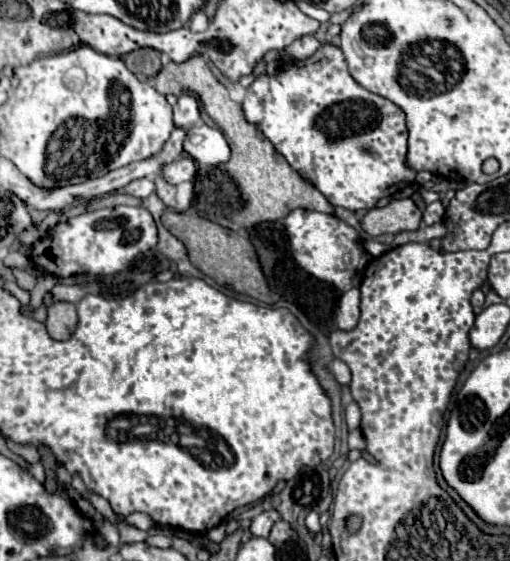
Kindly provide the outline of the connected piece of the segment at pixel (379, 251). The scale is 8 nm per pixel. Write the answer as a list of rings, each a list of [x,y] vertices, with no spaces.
[[[365,241],[365,251],[371,257],[379,257],[379,255],[383,255],[389,249],[391,249],[391,245],[385,245],[385,243],[379,243],[379,241]]]

